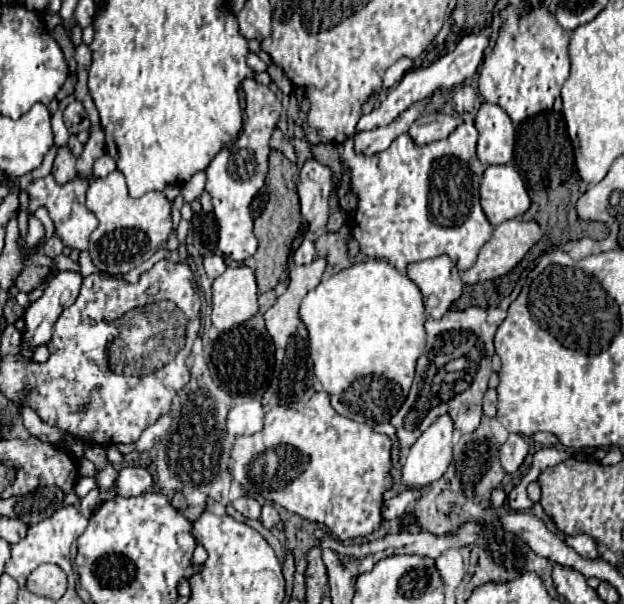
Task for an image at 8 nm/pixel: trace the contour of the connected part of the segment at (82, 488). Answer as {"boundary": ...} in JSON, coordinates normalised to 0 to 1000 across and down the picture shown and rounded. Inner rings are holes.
{"boundary":[[[128,790],[125,793],[125,800],[122,800],[122,806],[119,806],[119,813],[122,813],[122,820],[131,826],[141,813],[147,813],[154,806],[154,800],[151,800],[151,793],[147,790]]]}

